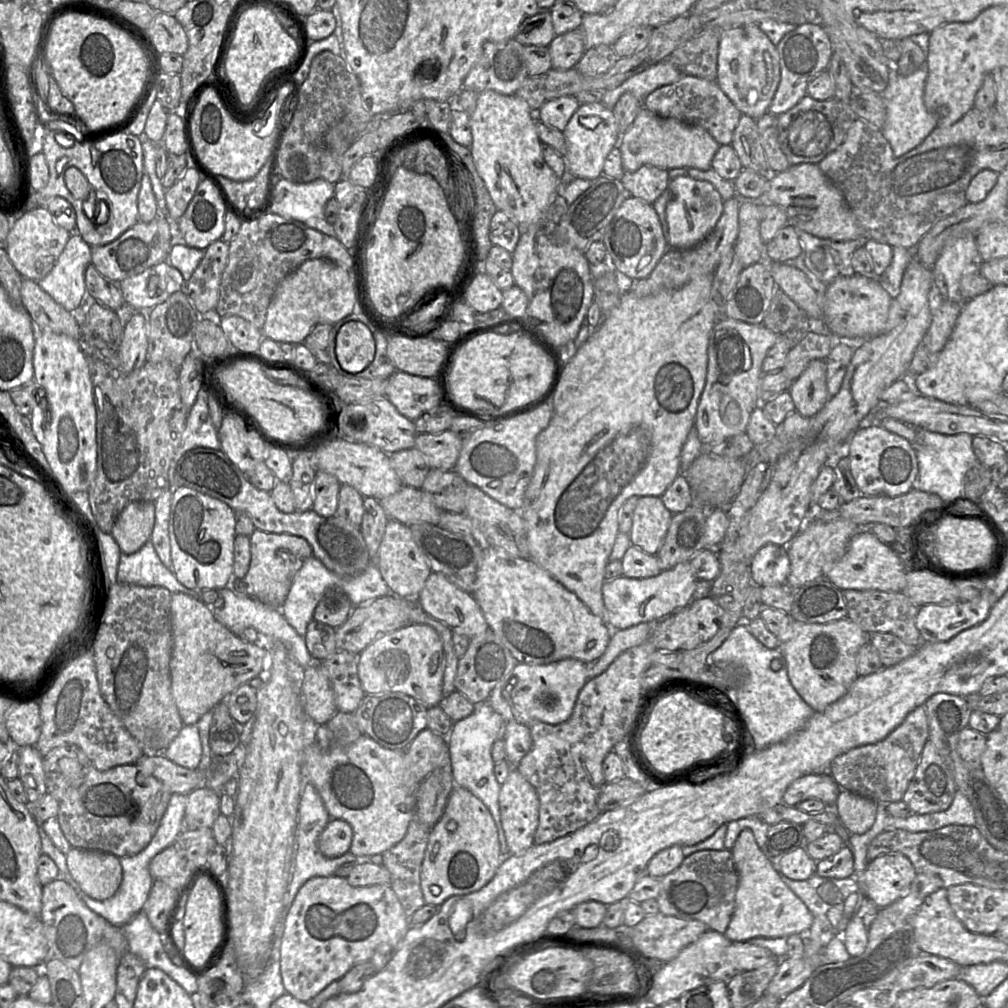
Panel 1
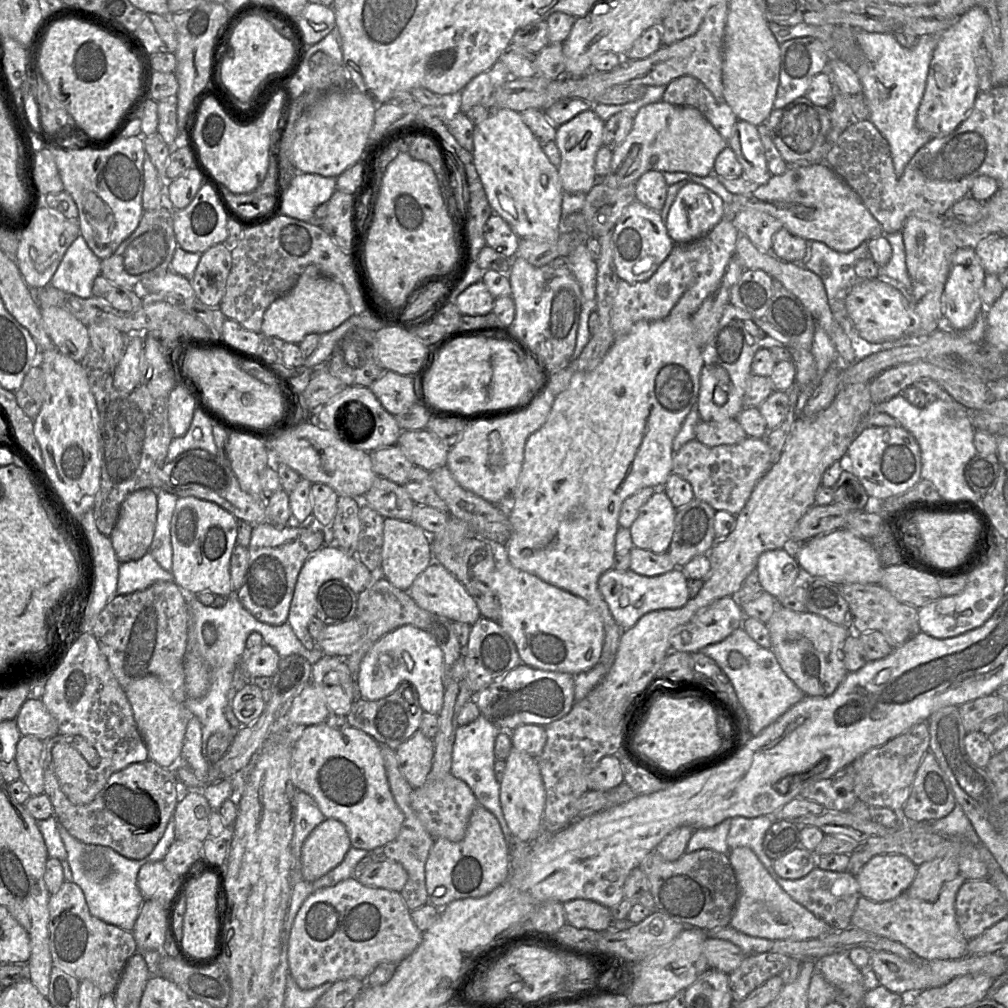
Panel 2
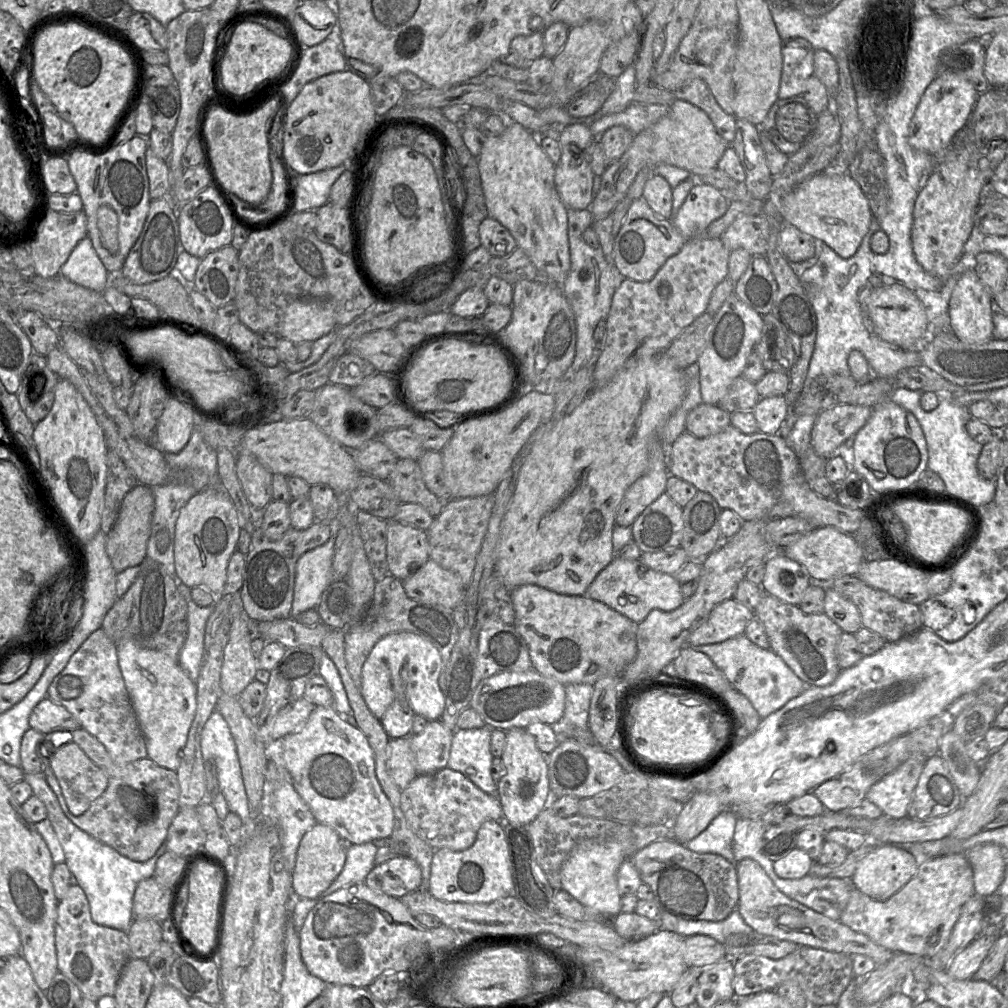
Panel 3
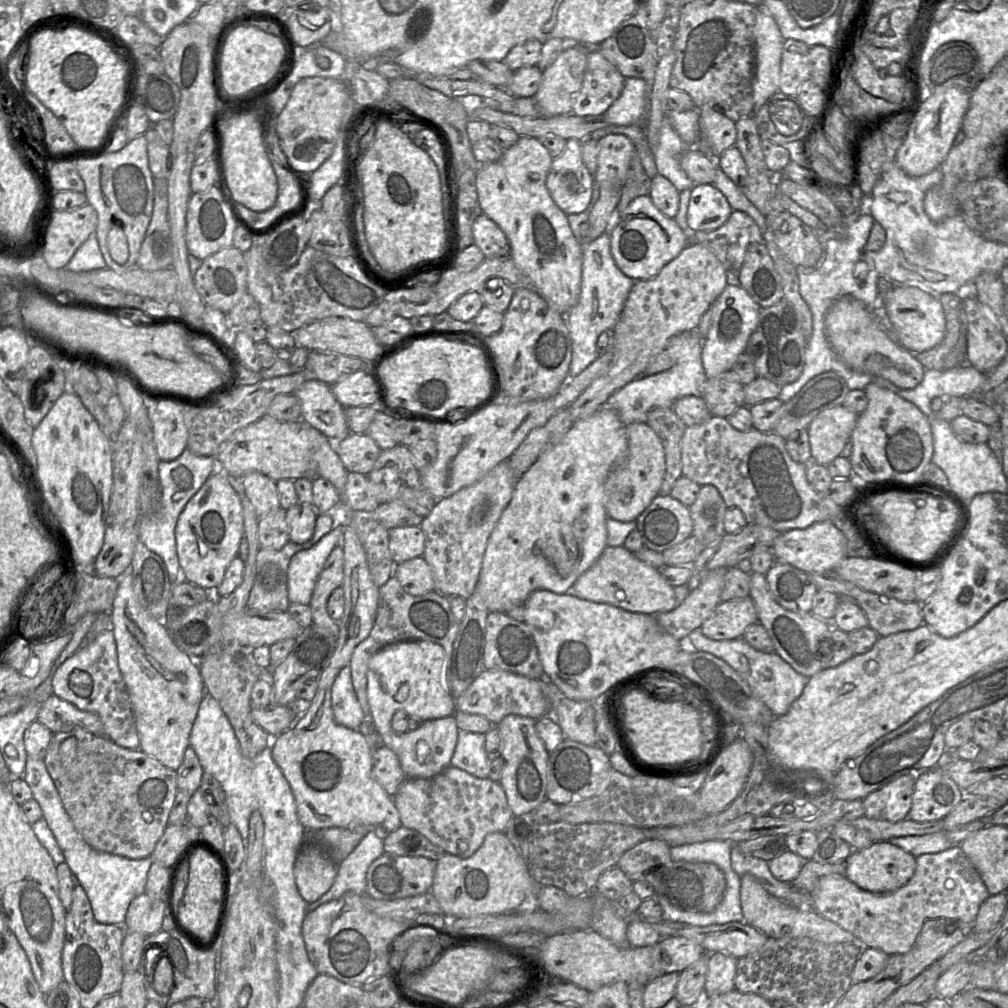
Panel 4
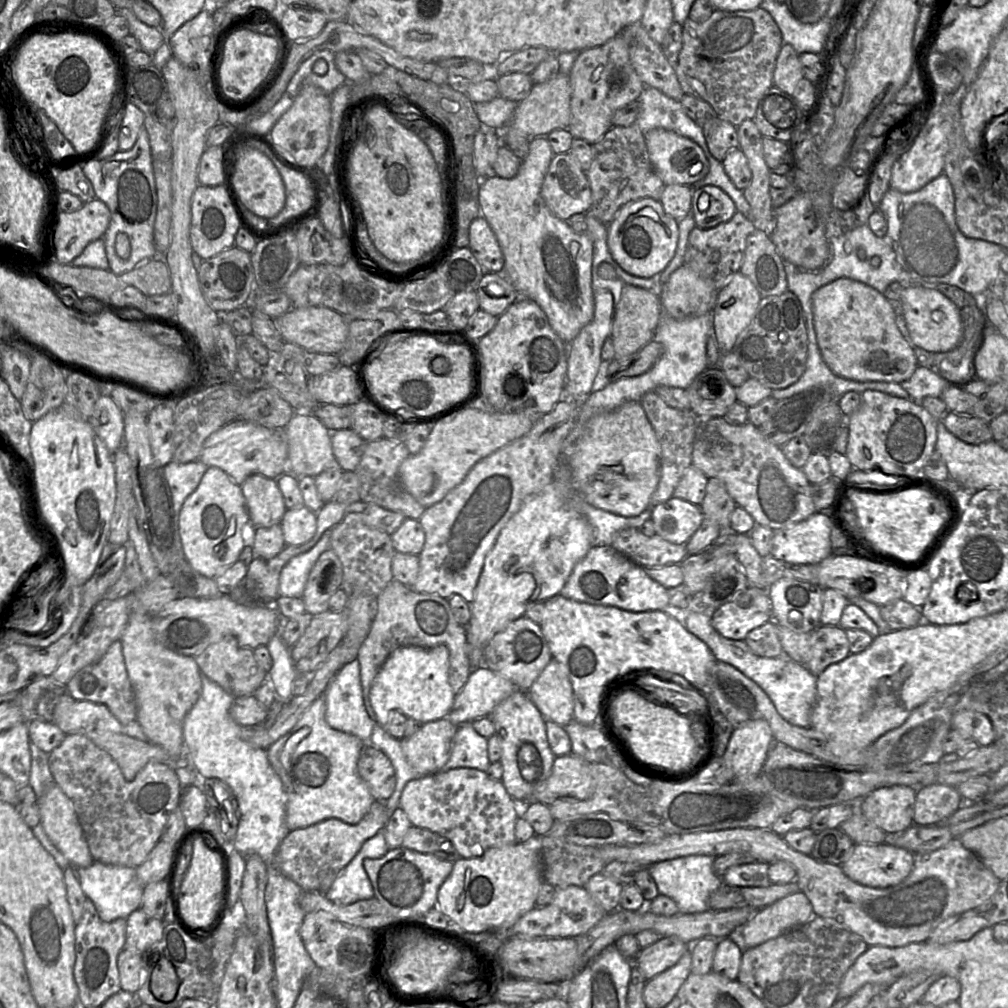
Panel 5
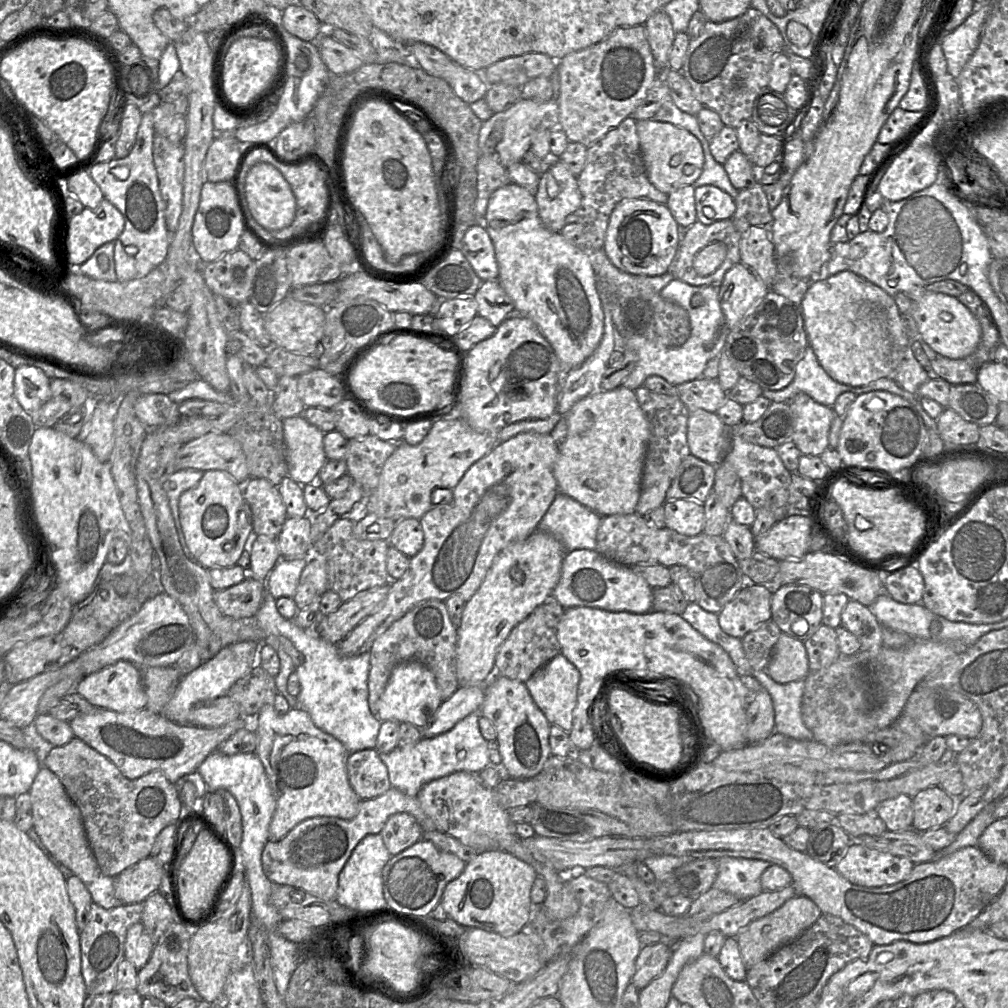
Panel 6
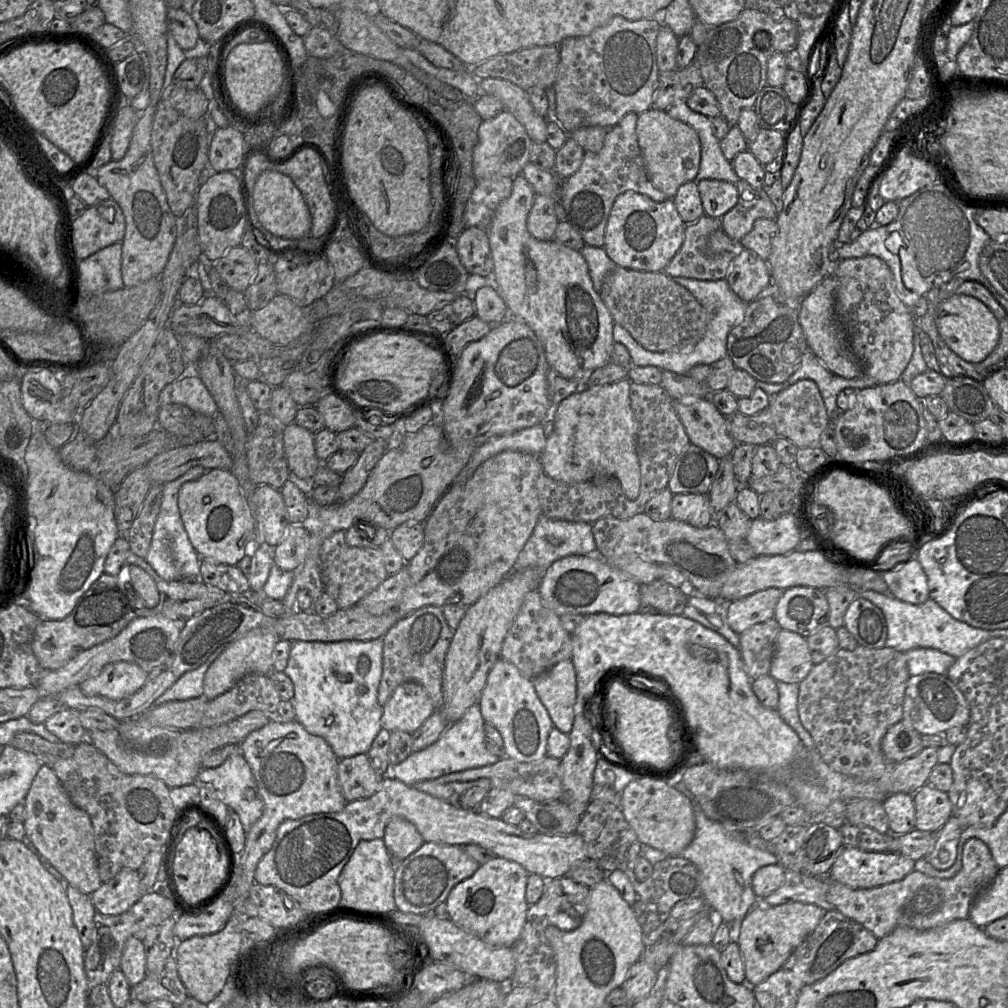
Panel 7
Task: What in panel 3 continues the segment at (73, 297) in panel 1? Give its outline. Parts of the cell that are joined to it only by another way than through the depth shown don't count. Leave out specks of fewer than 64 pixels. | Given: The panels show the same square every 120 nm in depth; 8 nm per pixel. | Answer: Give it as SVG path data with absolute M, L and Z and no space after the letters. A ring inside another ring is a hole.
M88 235L73 249L59 275L97 292L103 292L110 284L110 273L98 257Z

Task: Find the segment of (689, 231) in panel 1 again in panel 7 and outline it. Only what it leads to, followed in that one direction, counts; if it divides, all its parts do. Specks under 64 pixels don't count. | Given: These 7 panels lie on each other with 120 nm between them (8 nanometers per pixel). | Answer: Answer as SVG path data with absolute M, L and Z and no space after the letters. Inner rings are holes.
M702 179L697 183L704 215L721 218L731 210L738 201L735 184L717 179Z

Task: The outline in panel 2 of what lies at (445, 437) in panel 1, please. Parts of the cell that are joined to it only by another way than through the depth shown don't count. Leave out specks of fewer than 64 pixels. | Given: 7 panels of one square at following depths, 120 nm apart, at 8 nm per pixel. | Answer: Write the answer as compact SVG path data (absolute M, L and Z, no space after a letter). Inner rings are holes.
M428 429L403 431L397 443L407 458L428 472L447 465L451 447L446 446Z

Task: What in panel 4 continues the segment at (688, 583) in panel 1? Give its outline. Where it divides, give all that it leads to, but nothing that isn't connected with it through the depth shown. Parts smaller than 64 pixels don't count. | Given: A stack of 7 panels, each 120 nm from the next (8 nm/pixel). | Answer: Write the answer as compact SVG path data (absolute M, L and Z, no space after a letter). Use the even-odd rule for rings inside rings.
M607 545L598 560L576 580L566 594L649 615L672 611L678 605L674 587L667 582L660 569L641 561L624 546Z

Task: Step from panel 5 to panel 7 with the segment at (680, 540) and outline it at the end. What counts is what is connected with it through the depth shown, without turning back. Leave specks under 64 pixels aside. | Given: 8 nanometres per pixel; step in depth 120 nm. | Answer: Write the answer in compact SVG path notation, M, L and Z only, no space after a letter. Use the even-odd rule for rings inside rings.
M675 494L671 501L671 518L703 528L714 522L714 511L707 494Z

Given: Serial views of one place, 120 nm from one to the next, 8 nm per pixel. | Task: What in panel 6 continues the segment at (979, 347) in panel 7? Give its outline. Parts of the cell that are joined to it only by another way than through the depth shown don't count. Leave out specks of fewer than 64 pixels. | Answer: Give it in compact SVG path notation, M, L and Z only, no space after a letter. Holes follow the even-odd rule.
M924 291L913 294L910 316L920 338L936 353L950 359L962 359L973 354L981 341L981 327L977 319L957 298Z

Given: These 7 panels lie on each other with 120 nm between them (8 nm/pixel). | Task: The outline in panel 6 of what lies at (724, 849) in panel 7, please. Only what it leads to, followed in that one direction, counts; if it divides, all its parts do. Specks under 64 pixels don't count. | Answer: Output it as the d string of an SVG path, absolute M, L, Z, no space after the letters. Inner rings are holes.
M722 857L717 861L718 873L712 887L747 900L763 891L761 876L770 864L759 859Z

